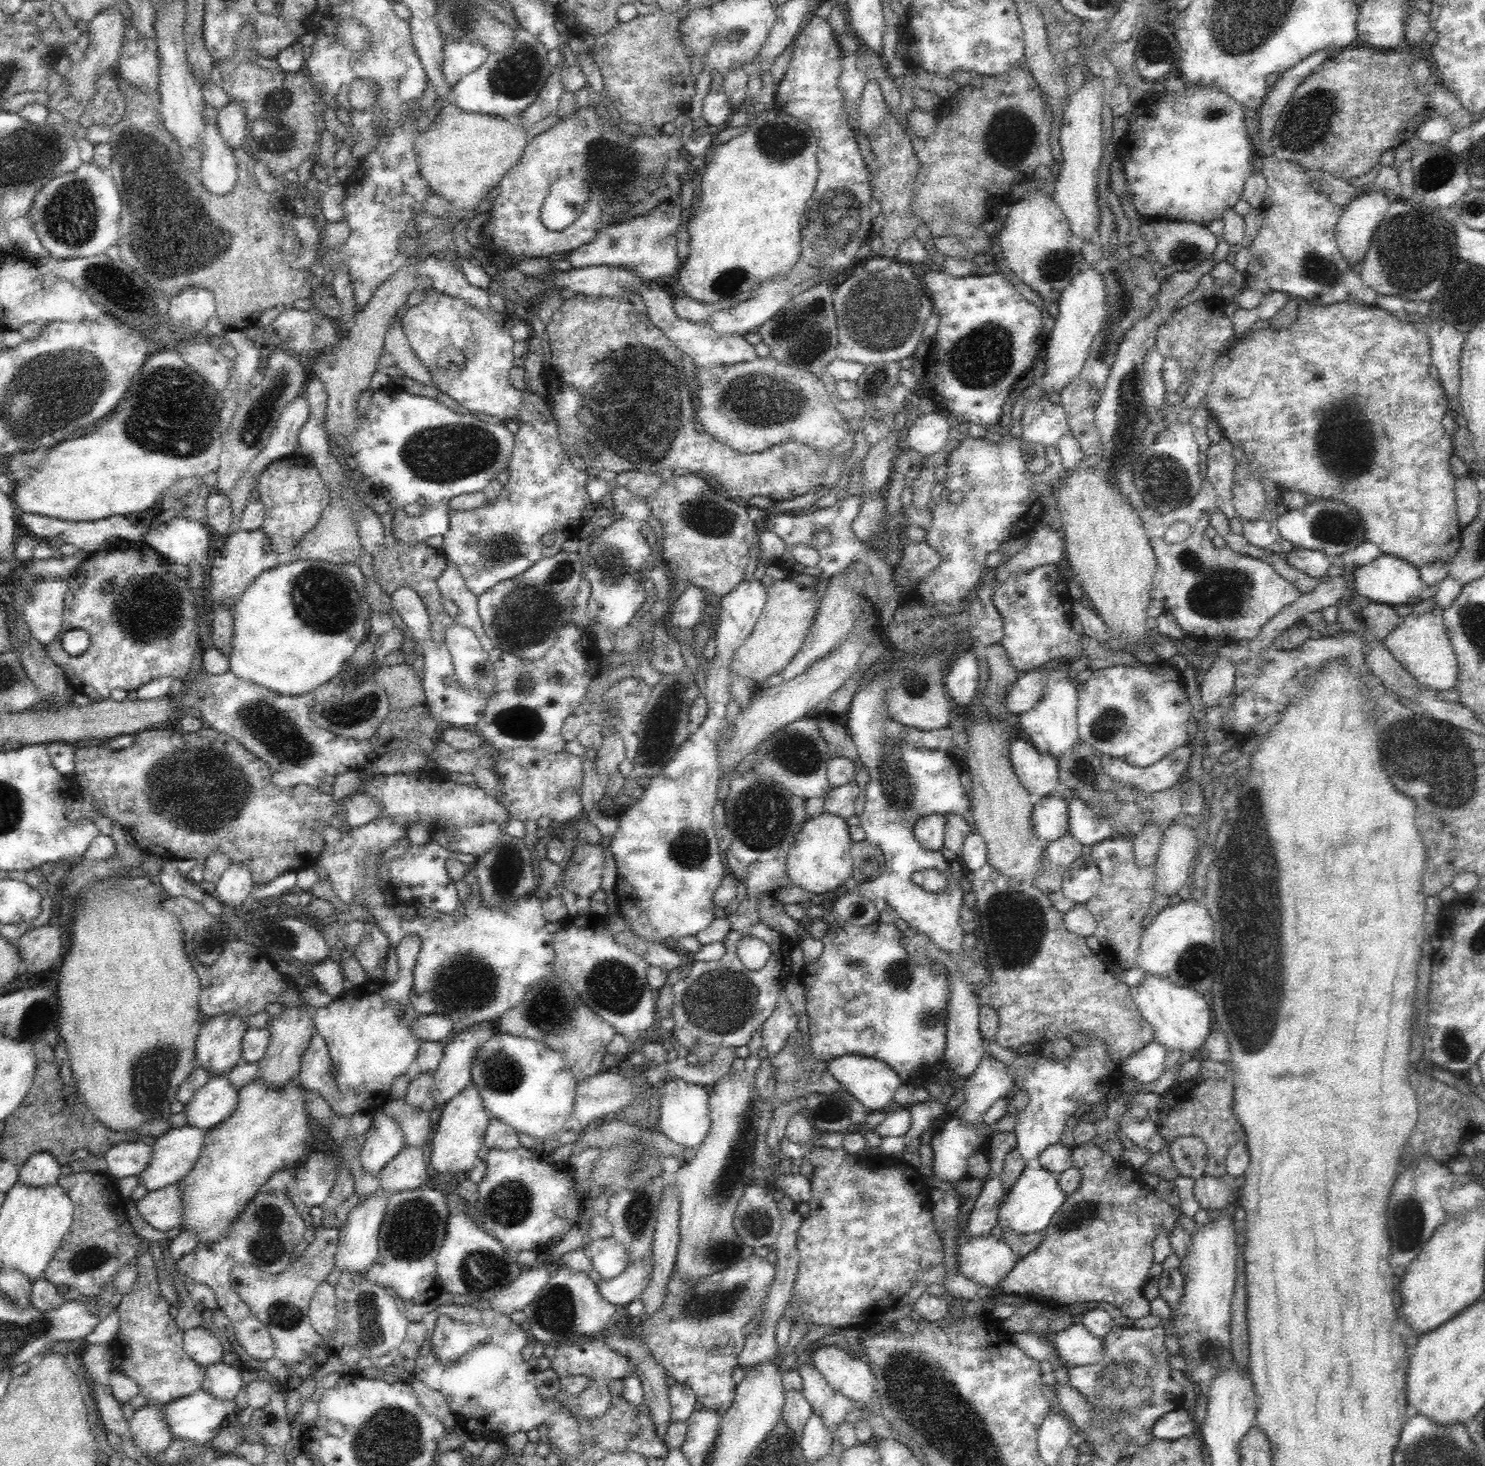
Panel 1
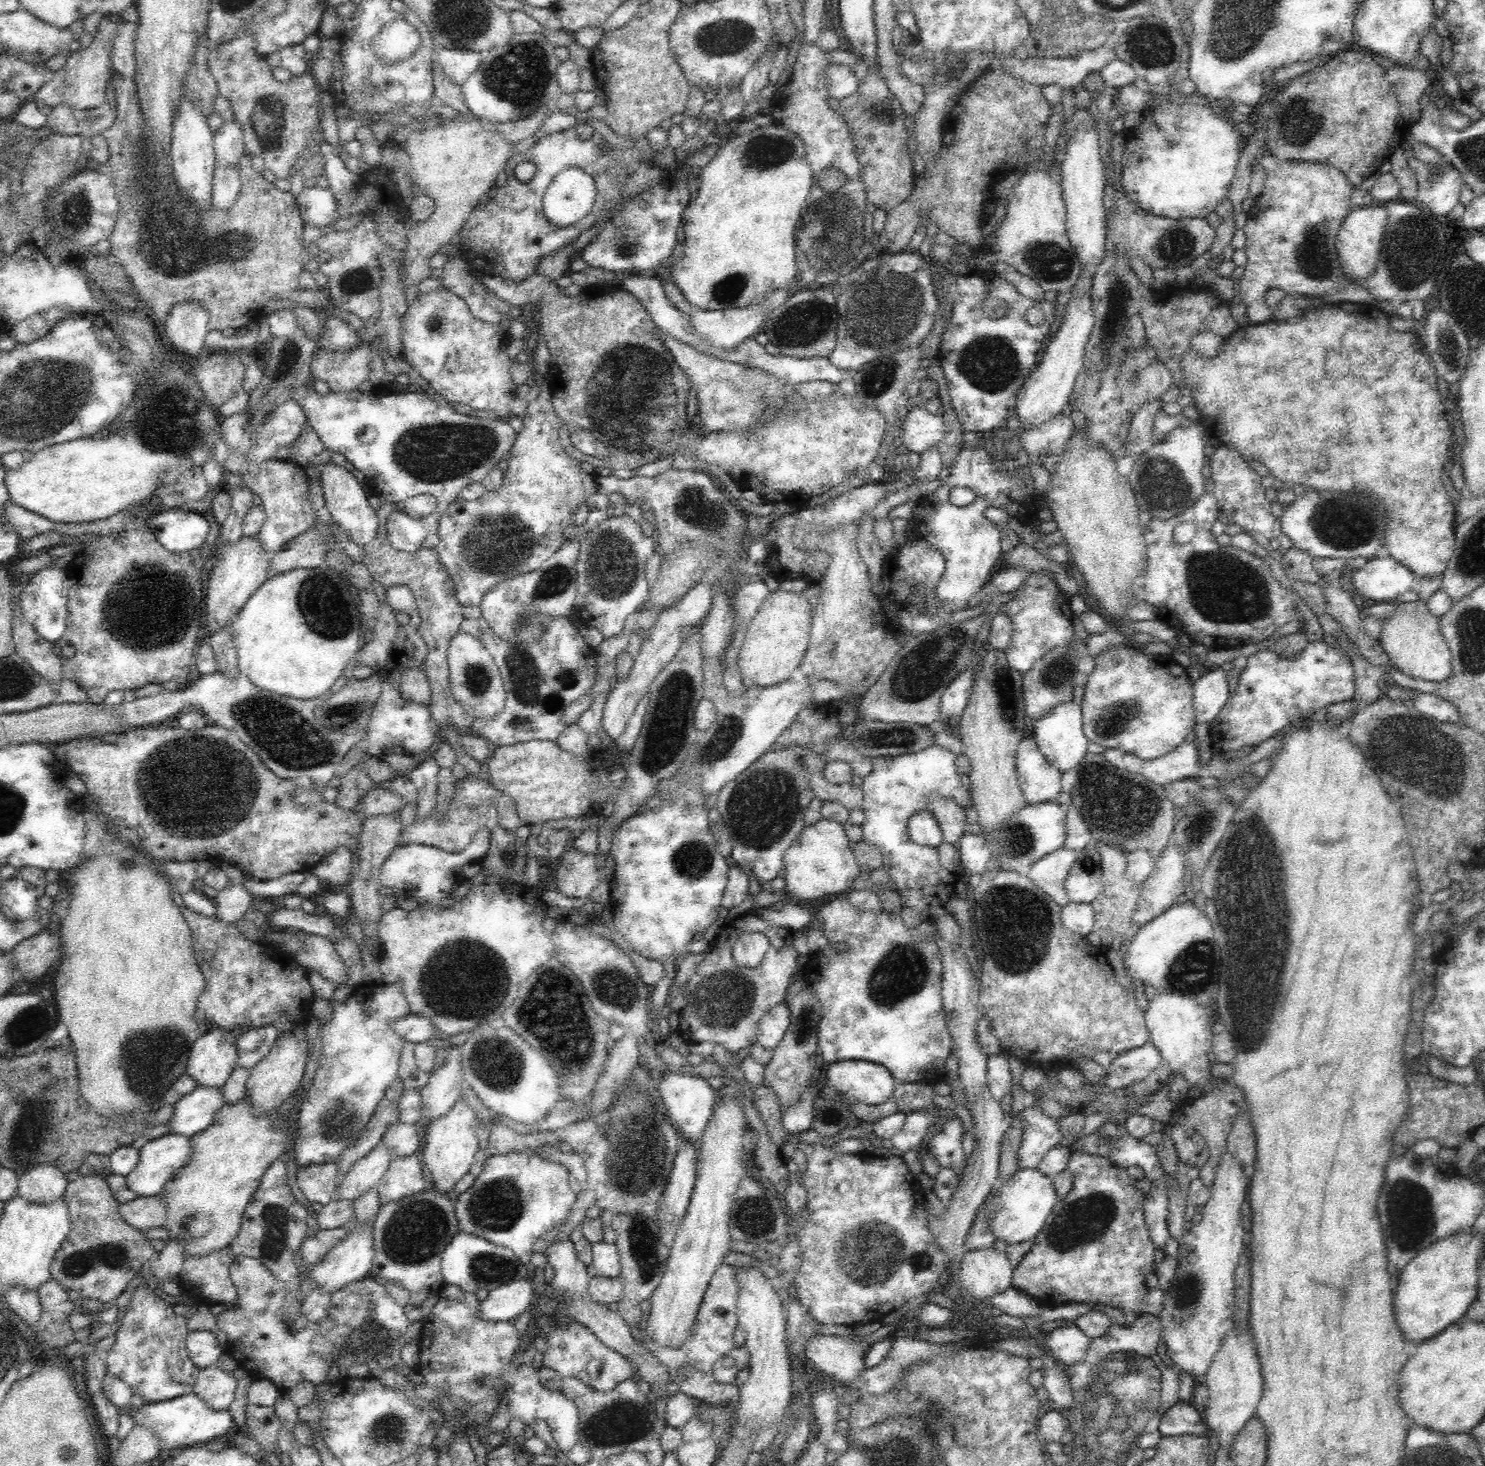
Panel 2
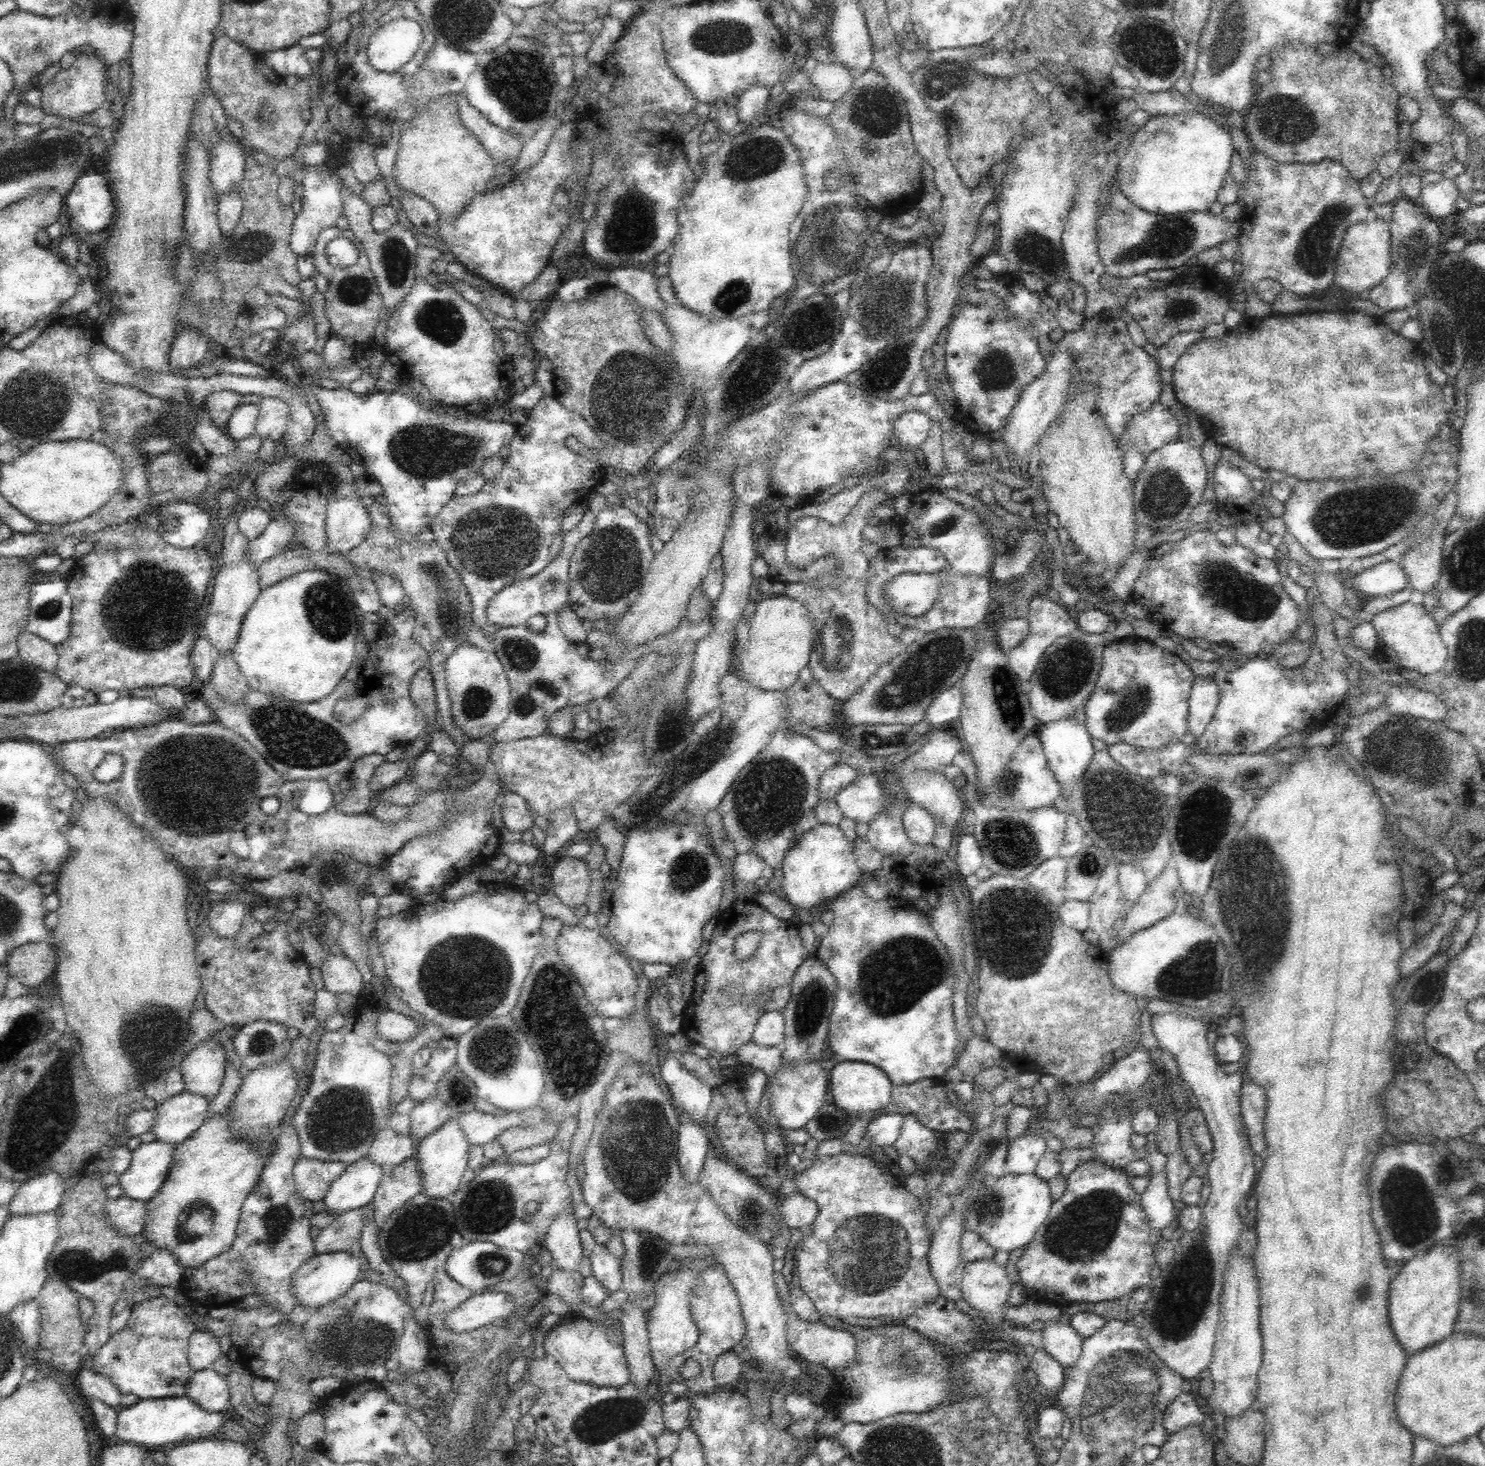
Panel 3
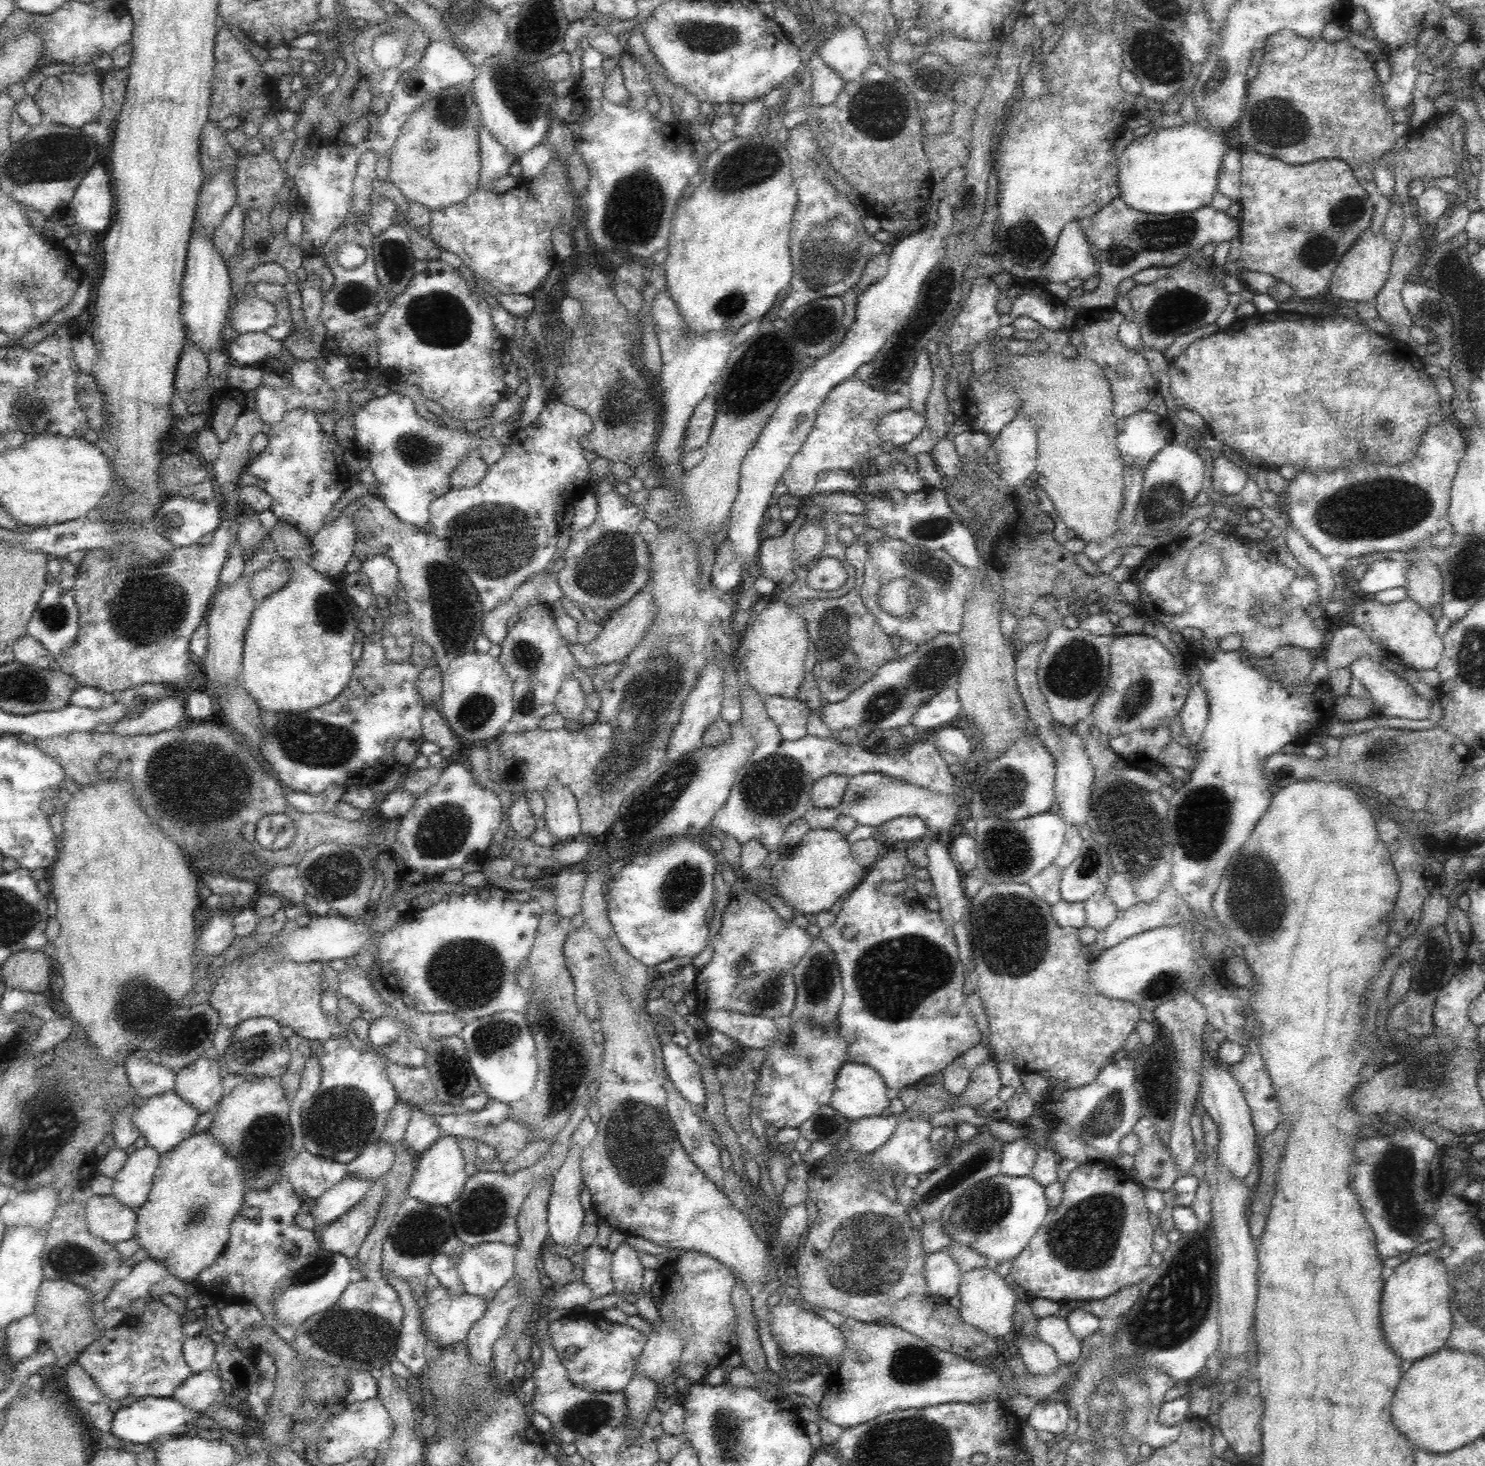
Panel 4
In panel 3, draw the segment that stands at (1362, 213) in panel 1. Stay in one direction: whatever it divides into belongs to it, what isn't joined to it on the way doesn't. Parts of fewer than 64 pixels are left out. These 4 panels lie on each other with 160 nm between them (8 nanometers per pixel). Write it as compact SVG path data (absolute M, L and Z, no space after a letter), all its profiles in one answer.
M1390 220L1362 221L1348 227L1335 262L1334 283L1363 296L1390 272L1392 266Z

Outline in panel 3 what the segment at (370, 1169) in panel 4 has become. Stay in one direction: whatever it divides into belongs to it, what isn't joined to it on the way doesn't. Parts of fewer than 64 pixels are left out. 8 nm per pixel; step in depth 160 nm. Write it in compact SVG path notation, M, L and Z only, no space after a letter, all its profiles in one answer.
M385 1126L376 1134L366 1157L372 1159L382 1168L391 1169L402 1164L407 1158L414 1157L413 1150L414 1144L411 1136L397 1134L392 1128Z

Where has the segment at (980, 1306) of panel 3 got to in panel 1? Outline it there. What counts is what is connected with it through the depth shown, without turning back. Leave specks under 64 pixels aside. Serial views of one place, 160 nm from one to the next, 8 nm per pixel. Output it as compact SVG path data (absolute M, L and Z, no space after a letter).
M991 1234L961 1238L957 1247L958 1271L982 1286L996 1288L1018 1259L1012 1247Z

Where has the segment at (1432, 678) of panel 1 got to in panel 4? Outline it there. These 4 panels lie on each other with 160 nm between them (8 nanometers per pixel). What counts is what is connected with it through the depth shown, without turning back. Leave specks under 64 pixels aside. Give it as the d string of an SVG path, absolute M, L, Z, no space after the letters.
M1409 597L1406 600L1402 600L1402 602L1394 602L1394 604L1380 604L1376 600L1360 602L1352 610L1352 624L1358 626L1372 642L1380 647L1380 651L1383 652L1384 657L1387 658L1391 654L1392 656L1398 656L1402 665L1406 665L1418 672L1436 669L1438 662L1441 660L1444 646L1443 638L1435 632L1437 622L1431 618L1426 608L1419 606Z

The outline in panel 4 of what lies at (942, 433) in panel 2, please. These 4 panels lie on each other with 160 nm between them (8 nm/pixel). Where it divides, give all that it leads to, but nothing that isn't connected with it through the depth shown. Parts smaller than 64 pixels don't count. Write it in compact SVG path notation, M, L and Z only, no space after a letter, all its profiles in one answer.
M906 408L882 416L878 422L878 433L882 437L882 442L894 444L896 448L901 449L922 432L924 424L924 415Z

